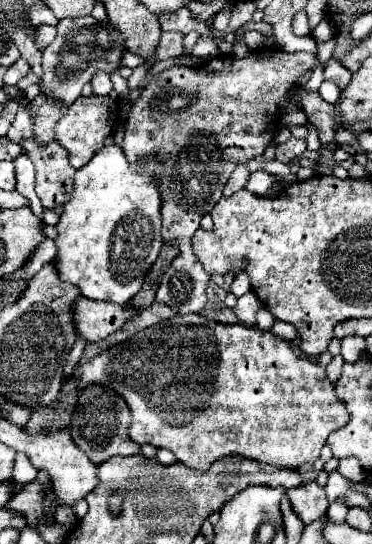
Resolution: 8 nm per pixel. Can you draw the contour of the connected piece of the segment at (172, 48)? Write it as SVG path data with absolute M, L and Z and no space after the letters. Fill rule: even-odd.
M162 32L154 62L183 55L183 38L181 32Z

